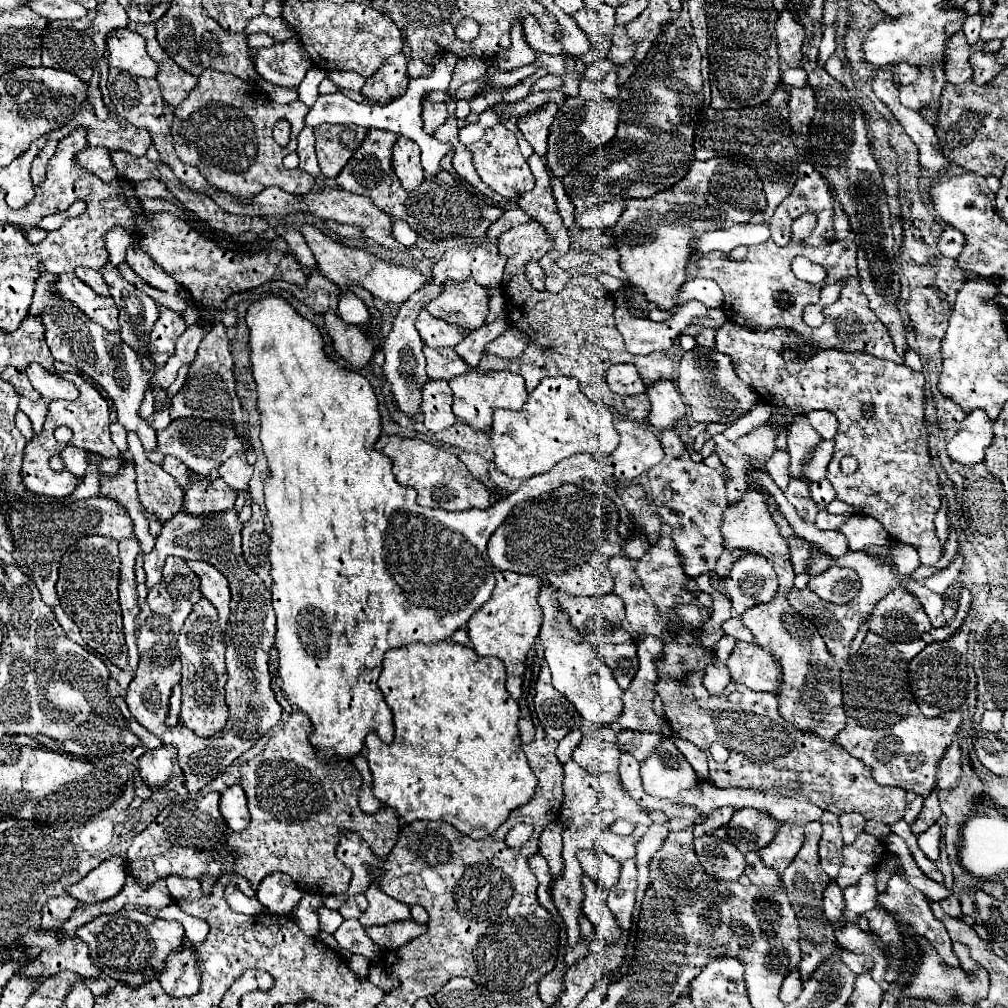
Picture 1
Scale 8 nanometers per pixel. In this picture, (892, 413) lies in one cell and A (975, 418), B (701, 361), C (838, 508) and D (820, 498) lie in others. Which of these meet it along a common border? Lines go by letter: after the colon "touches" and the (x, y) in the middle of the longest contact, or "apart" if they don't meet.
A: apart
B: touches (734, 370)
C: touches (847, 503)
D: touches (832, 486)

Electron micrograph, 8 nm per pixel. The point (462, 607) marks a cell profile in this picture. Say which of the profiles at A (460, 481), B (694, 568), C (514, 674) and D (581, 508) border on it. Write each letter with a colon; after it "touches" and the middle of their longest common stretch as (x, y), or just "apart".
A: touches (414, 488)
B: touches (663, 452)
C: touches (486, 601)
D: touches (513, 508)

